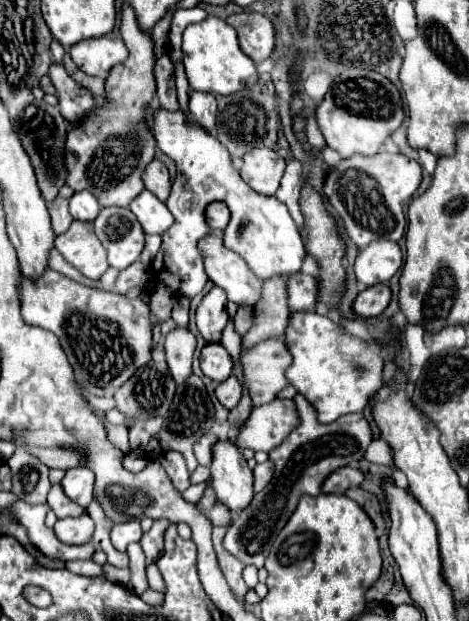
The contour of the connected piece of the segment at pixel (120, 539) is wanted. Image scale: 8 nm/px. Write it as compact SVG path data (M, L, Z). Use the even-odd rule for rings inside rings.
M138 521L118 523L112 527L112 545L118 551L126 551L126 545L132 541L140 541L140 537L142 537L142 529Z

